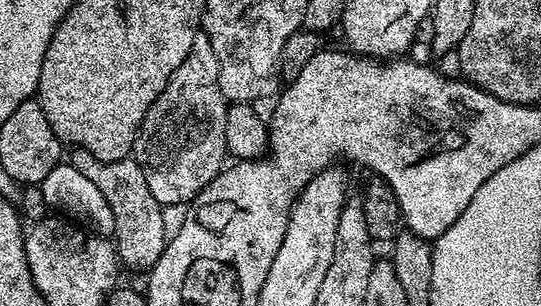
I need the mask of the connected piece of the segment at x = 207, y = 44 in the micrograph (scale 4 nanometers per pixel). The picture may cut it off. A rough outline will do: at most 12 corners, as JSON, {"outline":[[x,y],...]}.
{"outline":[[201,30],[131,153],[162,206],[227,164],[227,101]]}

